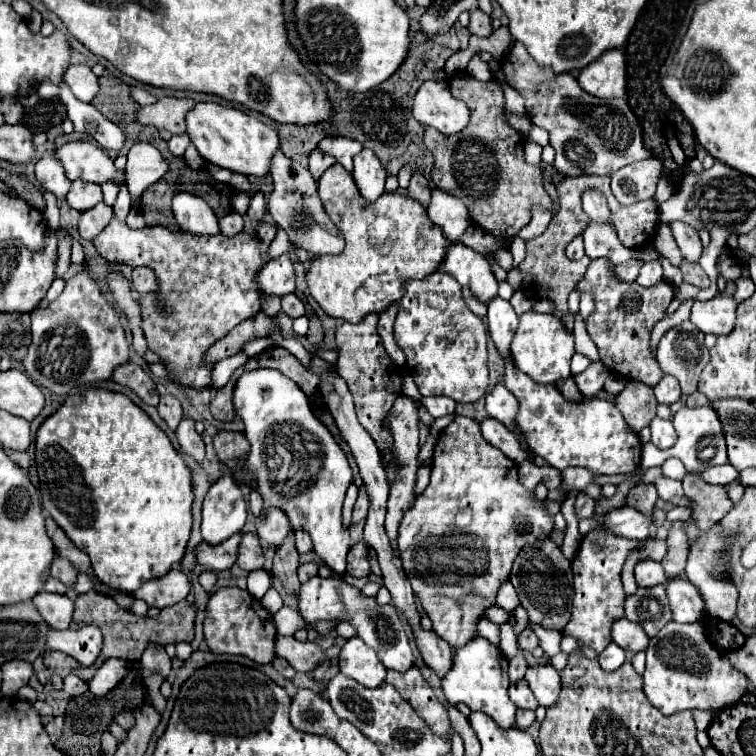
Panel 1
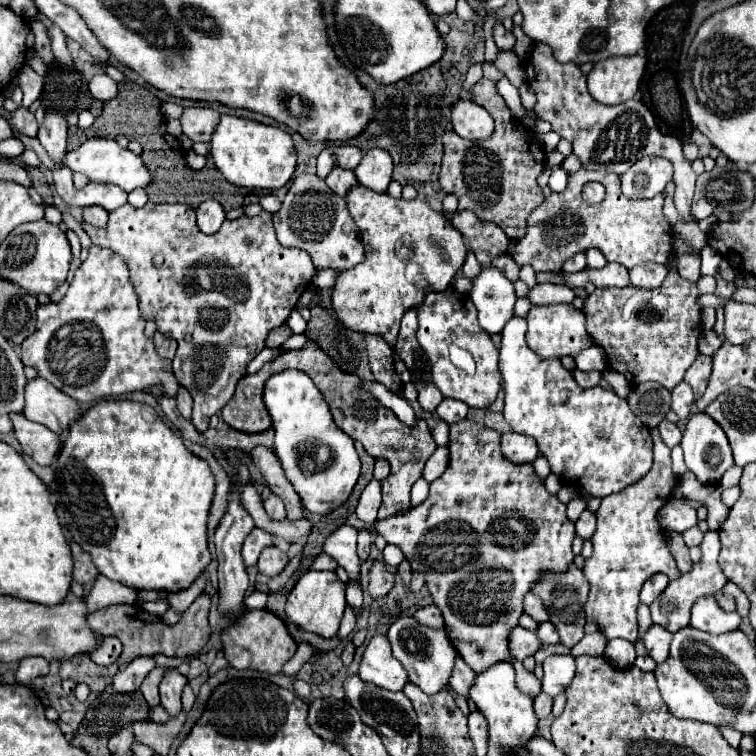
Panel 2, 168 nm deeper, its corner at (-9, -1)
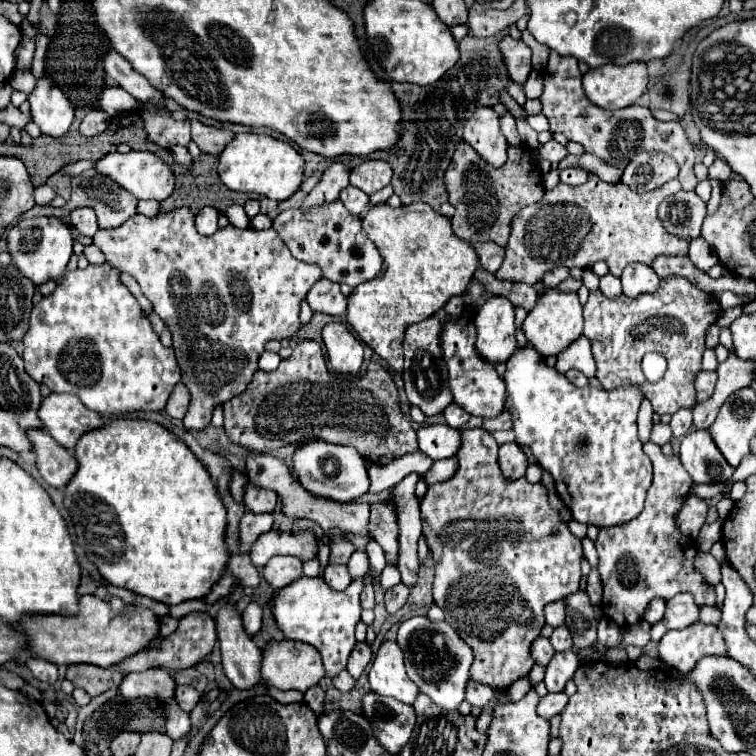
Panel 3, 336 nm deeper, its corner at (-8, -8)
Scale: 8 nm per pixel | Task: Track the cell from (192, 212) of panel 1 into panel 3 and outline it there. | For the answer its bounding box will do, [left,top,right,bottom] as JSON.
[196,207,220,235]

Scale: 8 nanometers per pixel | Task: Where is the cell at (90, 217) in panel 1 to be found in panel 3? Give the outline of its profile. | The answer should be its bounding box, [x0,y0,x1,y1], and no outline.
[70,207,98,237]

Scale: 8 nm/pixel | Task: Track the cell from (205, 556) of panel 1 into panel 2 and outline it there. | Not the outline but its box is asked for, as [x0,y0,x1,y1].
[243,528,275,566]

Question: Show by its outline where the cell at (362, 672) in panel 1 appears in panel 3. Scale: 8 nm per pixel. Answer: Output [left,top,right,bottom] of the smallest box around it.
[368,641,420,705]

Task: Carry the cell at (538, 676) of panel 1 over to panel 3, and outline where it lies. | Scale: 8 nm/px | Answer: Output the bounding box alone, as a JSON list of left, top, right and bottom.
[544,649,580,693]

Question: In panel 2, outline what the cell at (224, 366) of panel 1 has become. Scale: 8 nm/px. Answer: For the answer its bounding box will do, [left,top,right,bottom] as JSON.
[249,348,281,374]

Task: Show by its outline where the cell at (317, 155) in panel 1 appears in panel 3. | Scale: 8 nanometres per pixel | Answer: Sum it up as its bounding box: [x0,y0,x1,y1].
[340,185,368,215]

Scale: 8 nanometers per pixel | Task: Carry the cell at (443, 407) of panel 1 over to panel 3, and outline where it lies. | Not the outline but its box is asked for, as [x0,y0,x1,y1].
[444,403,470,429]

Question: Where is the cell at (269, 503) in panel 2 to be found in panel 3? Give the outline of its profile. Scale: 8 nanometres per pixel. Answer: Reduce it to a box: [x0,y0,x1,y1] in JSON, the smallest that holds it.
[244,483,278,513]

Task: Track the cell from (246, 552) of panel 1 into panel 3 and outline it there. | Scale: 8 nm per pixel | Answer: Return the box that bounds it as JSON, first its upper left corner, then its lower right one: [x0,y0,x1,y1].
[262,557,302,589]

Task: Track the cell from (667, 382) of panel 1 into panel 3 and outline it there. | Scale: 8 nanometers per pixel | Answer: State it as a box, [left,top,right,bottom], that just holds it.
[670,407,692,437]

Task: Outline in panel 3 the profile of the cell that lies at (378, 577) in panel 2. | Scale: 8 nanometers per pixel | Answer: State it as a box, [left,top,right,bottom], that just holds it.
[384,583,408,613]

